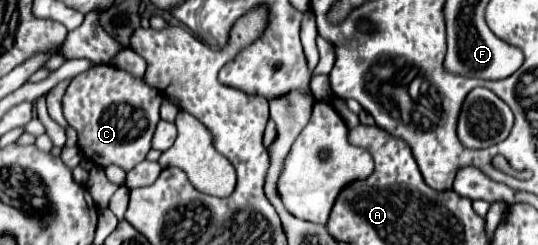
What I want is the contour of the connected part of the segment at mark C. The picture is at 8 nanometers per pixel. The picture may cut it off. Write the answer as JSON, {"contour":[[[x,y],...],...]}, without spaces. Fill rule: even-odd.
{"contour":[[[96,64],[72,80],[62,104],[66,122],[78,132],[82,154],[96,166],[116,164],[128,172],[150,150],[152,134],[160,120],[162,94],[148,86],[144,78],[110,64]]]}

